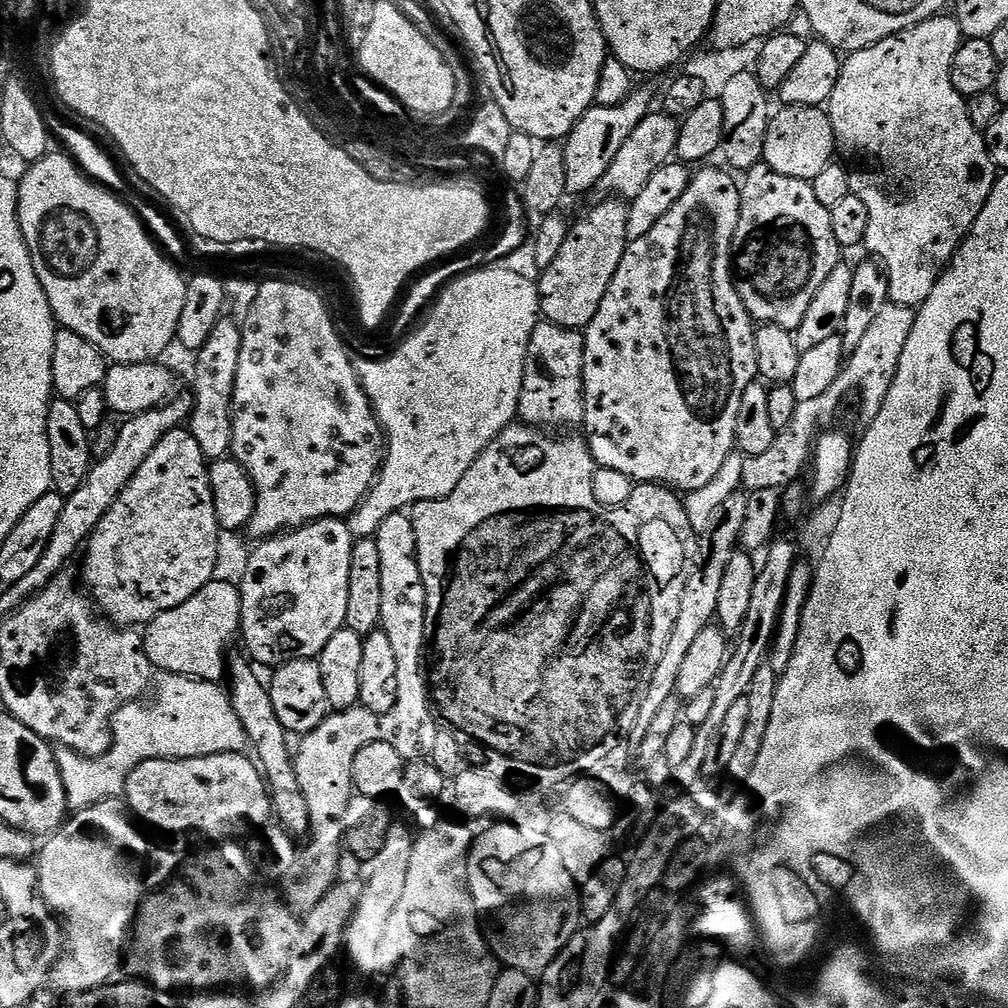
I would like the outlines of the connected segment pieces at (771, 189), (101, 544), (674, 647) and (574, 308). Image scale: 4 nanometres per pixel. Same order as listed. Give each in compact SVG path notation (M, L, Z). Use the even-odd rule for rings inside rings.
M763 162L755 164L748 169L740 184L740 217L738 218L738 226L734 230L732 267L734 269L736 289L753 321L760 324L782 326L782 330L795 333L796 328L802 326L802 318L806 318L806 309L809 308L810 302L814 302L814 294L818 294L818 289L821 288L822 282L826 282L826 278L830 278L830 270L834 270L834 266L841 263L842 256L840 255L842 255L842 249L840 243L834 238L834 226L830 226L828 208L822 206L822 202L818 202L818 198L815 196L809 181L799 180L798 178L786 178L786 174L778 174Z
M181 426L170 430L170 434L166 434L166 438L162 438L162 442L158 442L158 446L154 446L150 458L146 458L146 462L142 462L142 466L138 466L138 474L134 474L134 478L130 478L126 490L122 490L122 494L118 494L114 506L110 506L110 510L106 510L102 522L98 522L94 534L88 537L86 551L83 553L83 556L85 555L85 581L83 580L83 583L85 585L88 583L92 587L90 595L97 609L111 623L117 626L146 626L158 614L162 614L166 610L174 610L174 606L182 606L182 602L186 602L186 598L194 598L194 594L198 594L198 590L202 590L202 586L206 586L213 580L215 563L218 559L218 536L221 527L218 522L218 514L214 510L214 494L210 490L209 463L210 461L203 456L197 439L191 435L187 427Z
M743 491L730 495L725 502L722 502L717 514L714 514L714 519L710 522L709 529L698 538L696 544L698 554L693 555L686 574L687 582L683 588L678 618L675 619L670 642L667 643L666 650L663 651L662 659L658 662L657 669L654 670L650 686L647 687L646 696L642 700L641 709L638 710L638 717L636 717L634 726L626 737L626 744L629 744L631 751L635 752L638 746L642 746L642 741L646 738L646 732L650 730L651 720L655 719L655 715L658 714L666 699L675 695L679 667L683 665L683 659L686 658L687 651L691 649L691 644L698 638L702 630L711 627L711 624L715 621L719 588L722 587L723 575L741 541L740 536L745 526L747 505L748 496Z
M604 198L601 201L601 204L596 204L589 210L585 220L580 220L577 224L575 221L569 227L566 242L562 242L562 250L558 250L558 258L554 258L554 262L550 262L550 266L539 273L540 311L543 319L549 320L551 324L577 330L587 328L594 314L598 314L598 306L602 306L602 298L606 290L610 290L610 282L629 246L626 230L628 204L620 198Z

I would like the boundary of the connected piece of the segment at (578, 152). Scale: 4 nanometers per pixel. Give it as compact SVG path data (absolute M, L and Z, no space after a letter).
M637 87L618 106L593 106L588 113L572 127L572 132L563 141L566 158L566 190L574 198L579 192L588 192L599 185L600 179L610 170L610 162L622 150L626 138L634 131L634 126L646 118L652 104L652 92L648 88Z

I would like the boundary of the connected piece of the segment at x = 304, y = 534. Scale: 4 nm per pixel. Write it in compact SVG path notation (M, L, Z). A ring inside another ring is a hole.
M329 518L261 539L257 543L260 545L251 549L245 576L238 585L242 602L240 631L245 644L243 647L257 665L279 666L295 660L315 660L322 650L326 650L326 642L330 642L346 622L353 543L347 523L340 518Z

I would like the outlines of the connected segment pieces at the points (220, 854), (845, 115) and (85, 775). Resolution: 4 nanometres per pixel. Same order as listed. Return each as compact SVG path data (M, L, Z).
M220 842L215 846L208 846L201 856L196 856L192 861L185 863L181 867L177 877L165 888L153 891L145 895L137 913L134 931L130 937L130 951L126 956L126 968L129 968L133 977L147 982L153 988L163 988L165 990L224 990L229 986L244 986L249 984L252 990L263 990L272 987L283 974L284 968L288 964L290 954L294 950L294 942L300 933L300 920L297 913L288 907L283 899L278 898L272 892L251 892L248 887L252 884L254 869L252 861L246 848L236 844L240 842Z
M937 14L916 24L913 28L896 32L874 46L851 53L841 63L838 86L834 86L834 94L830 94L826 105L839 151L864 163L864 168L851 169L852 191L855 196L862 198L862 202L866 202L866 210L870 210L870 226L866 230L863 247L869 248L873 252L869 253L877 261L882 262L882 267L888 277L889 301L907 308L917 309L926 302L926 298L930 298L930 290L934 290L938 278L952 260L952 255L960 249L960 243L968 236L978 214L982 214L982 206L986 206L986 198L990 198L998 179L998 169L988 153L985 133L975 128L968 113L968 100L956 89L952 81L954 54L958 54L961 43L960 24L952 14Z
M160 674L154 680L155 692L153 700L134 700L117 710L112 719L112 745L106 754L83 756L73 748L60 746L55 749L68 806L73 813L123 797L130 770L147 760L181 760L222 752L243 753L249 747L246 730L242 722L238 722L238 714L234 714L232 699L219 683L196 680L192 676Z

